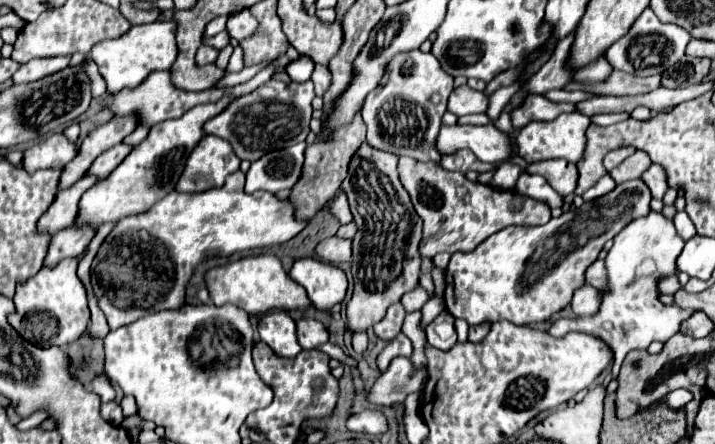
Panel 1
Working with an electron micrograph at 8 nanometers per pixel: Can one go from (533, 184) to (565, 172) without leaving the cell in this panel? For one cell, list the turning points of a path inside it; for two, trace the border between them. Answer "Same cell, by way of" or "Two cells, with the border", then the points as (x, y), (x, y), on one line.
Two cells, with the border (525, 170), (531, 174), (542, 175), (550, 184), (550, 187), (563, 198)

